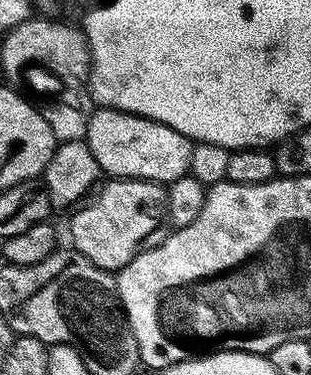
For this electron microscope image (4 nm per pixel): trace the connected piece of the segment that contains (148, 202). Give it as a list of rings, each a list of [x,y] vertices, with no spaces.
[[[110,178],[97,192],[97,196],[85,207],[72,212],[69,223],[69,235],[73,238],[72,250],[83,253],[87,261],[99,265],[104,271],[114,273],[126,267],[139,253],[159,245],[167,234],[167,216],[165,214],[166,188],[159,183],[146,179],[115,179]]]

